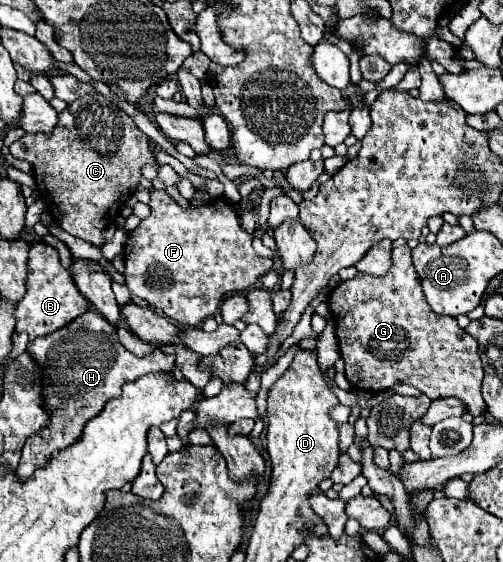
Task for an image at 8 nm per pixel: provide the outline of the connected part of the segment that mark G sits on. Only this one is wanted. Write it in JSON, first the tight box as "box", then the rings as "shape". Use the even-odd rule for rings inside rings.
{"box":[328,245,486,417],"shape":[[[402,245],[392,249],[392,267],[384,277],[374,277],[368,273],[358,273],[350,281],[342,281],[328,297],[330,313],[336,321],[336,337],[342,359],[346,363],[346,379],[354,389],[360,391],[384,391],[394,383],[408,383],[418,391],[426,393],[430,399],[456,397],[466,405],[466,411],[474,417],[486,415],[486,403],[482,399],[482,363],[478,357],[478,343],[464,329],[458,327],[456,319],[448,315],[438,315],[426,303],[420,289],[420,279],[412,269],[410,247]]]}

